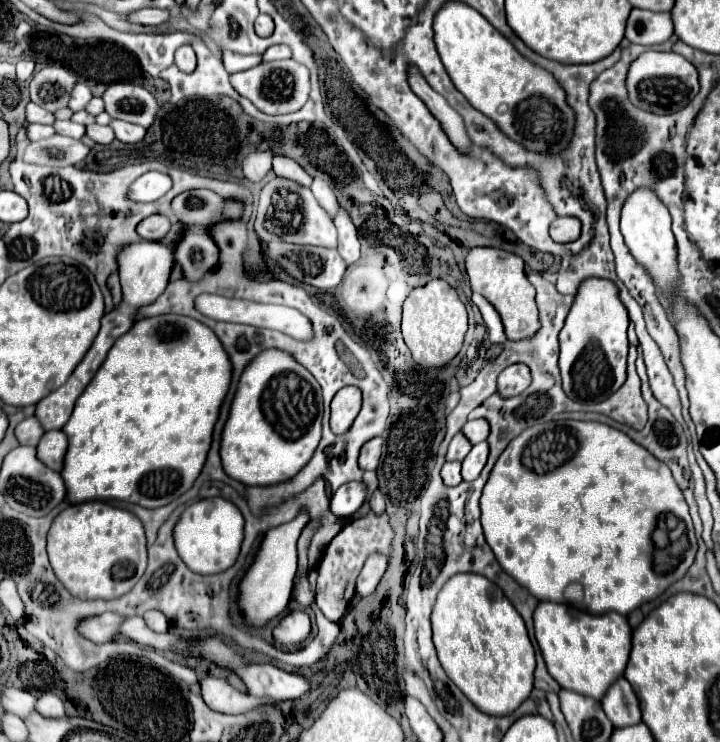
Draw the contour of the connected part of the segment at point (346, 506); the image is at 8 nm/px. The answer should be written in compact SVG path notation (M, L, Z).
M364 481L346 483L334 493L334 497L330 501L330 511L336 517L350 517L352 513L356 513L364 505L366 495L368 495L368 491L366 491Z

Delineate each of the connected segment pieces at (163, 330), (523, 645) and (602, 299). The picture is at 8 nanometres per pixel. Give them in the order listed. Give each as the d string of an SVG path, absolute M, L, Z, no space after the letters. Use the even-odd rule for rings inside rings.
M168 313L168 315L146 317L146 319L134 321L130 331L126 331L124 335L120 335L116 339L116 343L112 345L104 365L98 369L96 377L88 383L84 393L78 397L72 417L62 427L62 431L68 437L68 449L66 449L66 455L64 455L64 467L62 467L60 475L62 475L64 485L66 485L68 501L70 503L84 503L84 501L92 501L92 499L102 499L102 501L118 499L118 501L144 505L146 509L154 509L154 507L168 505L170 501L174 501L182 493L186 493L192 487L194 479L198 477L198 473L202 471L202 465L206 461L206 453L208 453L210 441L212 441L212 429L214 429L214 423L218 419L218 409L222 405L224 395L228 393L230 369L232 369L232 365L228 365L228 355L224 353L224 347L220 345L218 337L212 333L212 329L208 329L204 323L200 323L196 319Z
M456 573L456 577L450 577L432 609L432 633L444 673L486 715L508 715L530 695L536 667L534 647L530 645L522 617L496 583L476 573Z
M586 279L560 331L560 371L564 391L582 403L606 401L626 381L628 311L618 299L618 289L606 279Z

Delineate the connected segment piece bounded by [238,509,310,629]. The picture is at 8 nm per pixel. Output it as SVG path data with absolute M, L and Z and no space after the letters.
M302 509L290 523L270 529L264 535L250 569L238 585L238 609L244 613L248 627L266 627L274 617L278 617L286 609L292 593L292 581L296 575L296 541L308 521L310 517Z

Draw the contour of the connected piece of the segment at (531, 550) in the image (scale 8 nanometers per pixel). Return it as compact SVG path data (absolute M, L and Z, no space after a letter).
M548 421L548 423L538 423L528 429L524 429L518 437L514 437L504 453L498 457L494 469L490 471L490 477L484 485L482 497L480 497L480 509L482 509L482 527L484 527L484 537L494 551L500 567L520 581L530 593L534 593L538 599L544 601L562 601L564 599L564 589L568 583L582 583L584 587L584 609L592 615L596 613L606 613L606 611L618 611L620 615L628 615L632 609L640 607L646 601L656 599L666 587L676 583L692 565L694 555L696 555L696 537L694 537L694 527L692 519L688 513L688 505L684 501L684 495L680 487L676 485L670 469L652 457L650 451L646 451L642 445L634 443L626 433L612 429L602 423L594 421Z

